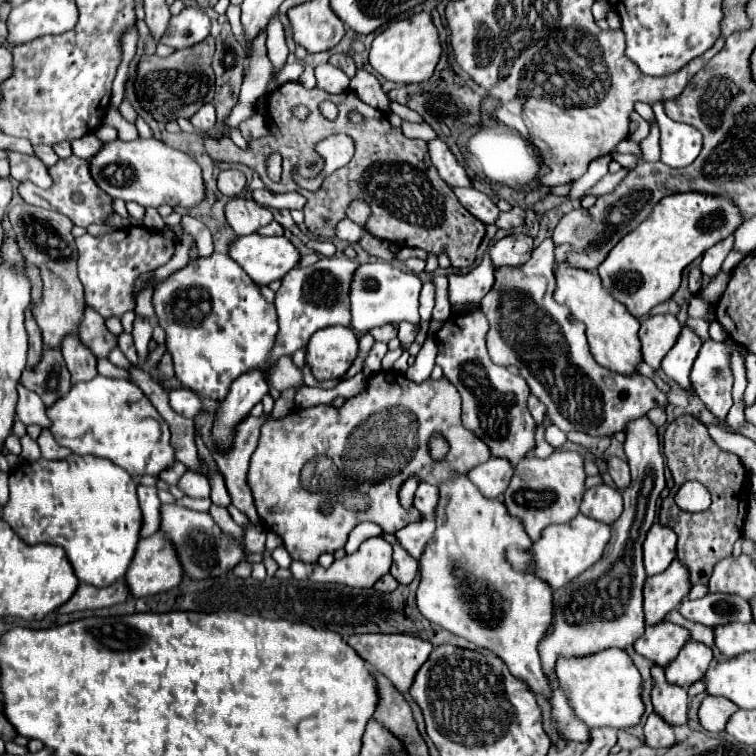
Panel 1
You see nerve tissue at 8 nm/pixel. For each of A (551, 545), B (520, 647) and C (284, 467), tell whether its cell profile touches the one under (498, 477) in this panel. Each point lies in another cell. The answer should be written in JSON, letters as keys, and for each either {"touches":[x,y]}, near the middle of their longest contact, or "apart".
{"A":"apart","B":{"touches":[479,489]},"C":{"touches":[480,464]}}

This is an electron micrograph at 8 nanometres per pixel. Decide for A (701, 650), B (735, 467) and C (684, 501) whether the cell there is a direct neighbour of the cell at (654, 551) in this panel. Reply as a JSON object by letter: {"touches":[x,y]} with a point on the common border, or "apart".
{"A":"apart","B":{"touches":[676,537]},"C":"apart"}

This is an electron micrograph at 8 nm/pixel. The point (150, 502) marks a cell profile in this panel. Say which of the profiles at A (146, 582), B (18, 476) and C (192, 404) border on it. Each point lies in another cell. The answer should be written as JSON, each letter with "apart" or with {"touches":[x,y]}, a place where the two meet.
{"A":{"touches":[149,535]},"B":{"touches":[140,509]},"C":"apart"}

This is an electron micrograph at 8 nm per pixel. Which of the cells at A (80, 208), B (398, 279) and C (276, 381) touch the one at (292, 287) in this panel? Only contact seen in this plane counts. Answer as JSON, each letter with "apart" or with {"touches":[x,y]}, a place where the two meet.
{"A":"apart","B":{"touches":[348,295]},"C":{"touches":[279,359]}}

